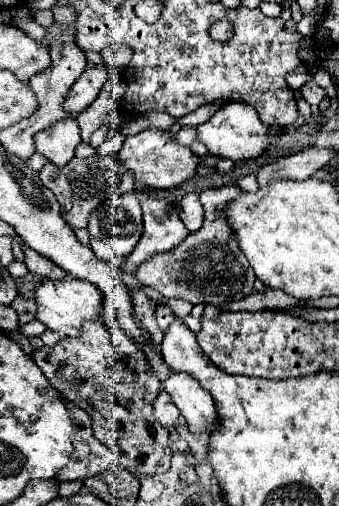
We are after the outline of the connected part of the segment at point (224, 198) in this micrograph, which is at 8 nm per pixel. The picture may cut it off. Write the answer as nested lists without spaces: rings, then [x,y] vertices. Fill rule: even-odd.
[[[219,187],[219,189],[205,189],[199,195],[199,201],[205,209],[205,223],[197,233],[187,235],[187,239],[173,251],[163,253],[157,257],[151,257],[151,261],[145,261],[139,271],[137,279],[143,285],[149,285],[157,289],[163,297],[175,297],[189,301],[193,305],[197,303],[213,303],[213,305],[225,305],[231,301],[241,301],[247,295],[253,293],[255,275],[247,259],[237,247],[235,237],[231,235],[231,229],[227,229],[227,217],[223,207],[227,201],[237,197],[241,187]]]

